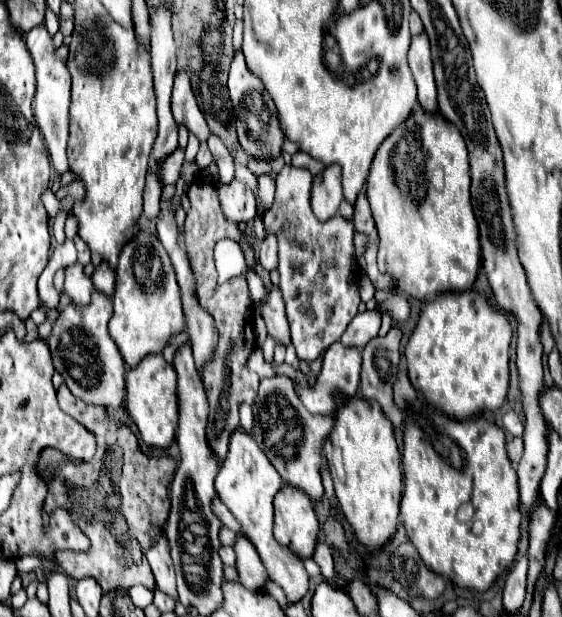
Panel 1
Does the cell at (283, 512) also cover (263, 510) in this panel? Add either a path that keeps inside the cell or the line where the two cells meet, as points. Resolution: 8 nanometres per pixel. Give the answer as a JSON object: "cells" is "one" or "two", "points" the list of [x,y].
{"cells":"two","points":[[284,483],[273,500],[275,536],[282,545],[287,547],[289,552],[301,558]]}

